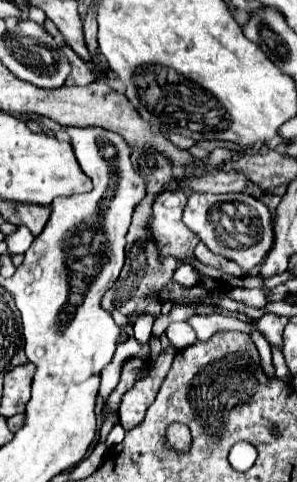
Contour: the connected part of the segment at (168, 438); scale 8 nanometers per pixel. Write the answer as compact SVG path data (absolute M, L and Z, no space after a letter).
M171 424L169 432L165 432L165 442L171 450L175 450L177 454L185 454L191 448L191 434L189 428L185 424Z

